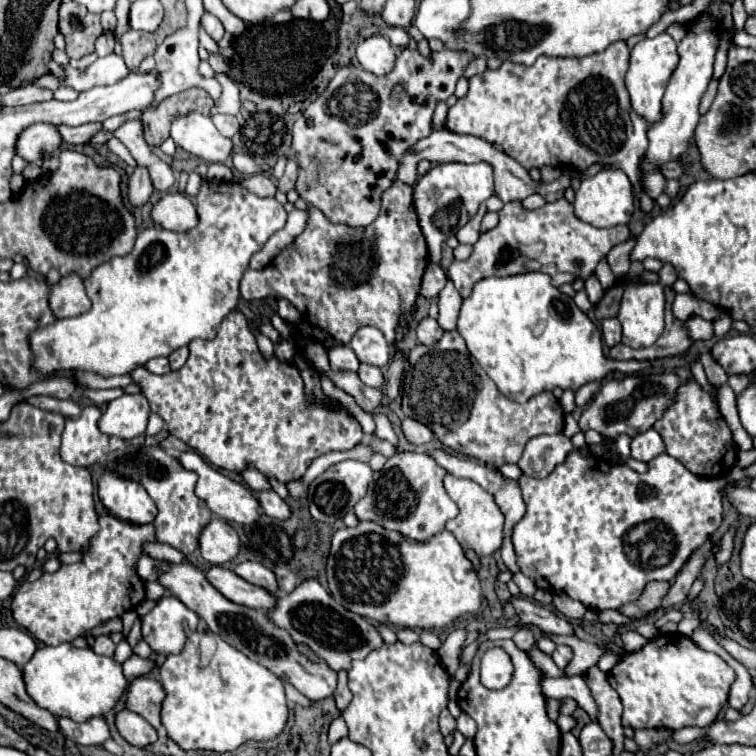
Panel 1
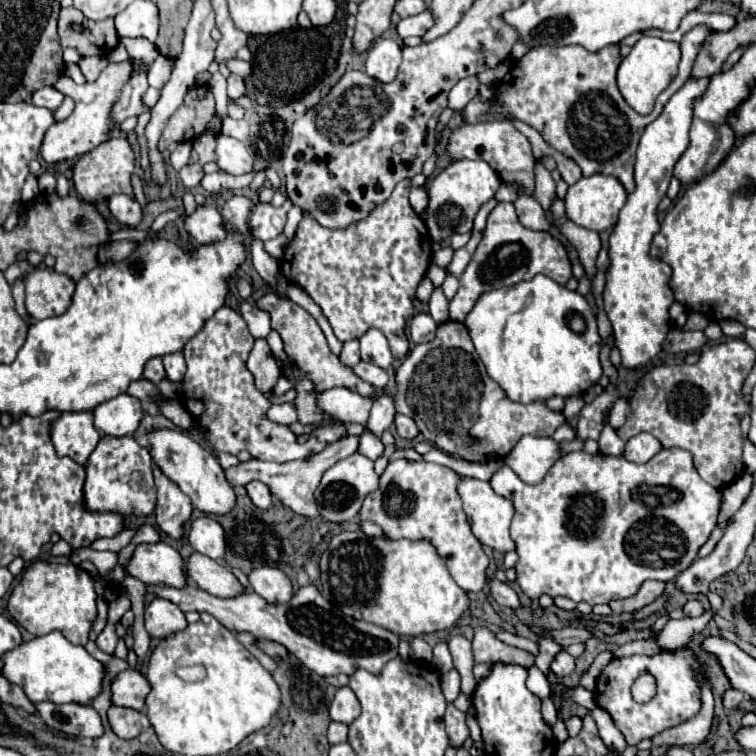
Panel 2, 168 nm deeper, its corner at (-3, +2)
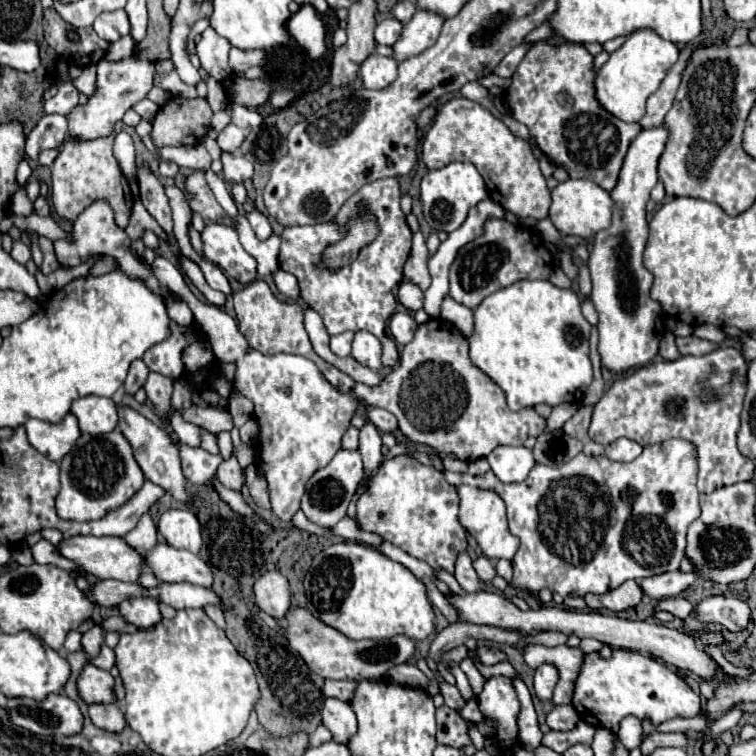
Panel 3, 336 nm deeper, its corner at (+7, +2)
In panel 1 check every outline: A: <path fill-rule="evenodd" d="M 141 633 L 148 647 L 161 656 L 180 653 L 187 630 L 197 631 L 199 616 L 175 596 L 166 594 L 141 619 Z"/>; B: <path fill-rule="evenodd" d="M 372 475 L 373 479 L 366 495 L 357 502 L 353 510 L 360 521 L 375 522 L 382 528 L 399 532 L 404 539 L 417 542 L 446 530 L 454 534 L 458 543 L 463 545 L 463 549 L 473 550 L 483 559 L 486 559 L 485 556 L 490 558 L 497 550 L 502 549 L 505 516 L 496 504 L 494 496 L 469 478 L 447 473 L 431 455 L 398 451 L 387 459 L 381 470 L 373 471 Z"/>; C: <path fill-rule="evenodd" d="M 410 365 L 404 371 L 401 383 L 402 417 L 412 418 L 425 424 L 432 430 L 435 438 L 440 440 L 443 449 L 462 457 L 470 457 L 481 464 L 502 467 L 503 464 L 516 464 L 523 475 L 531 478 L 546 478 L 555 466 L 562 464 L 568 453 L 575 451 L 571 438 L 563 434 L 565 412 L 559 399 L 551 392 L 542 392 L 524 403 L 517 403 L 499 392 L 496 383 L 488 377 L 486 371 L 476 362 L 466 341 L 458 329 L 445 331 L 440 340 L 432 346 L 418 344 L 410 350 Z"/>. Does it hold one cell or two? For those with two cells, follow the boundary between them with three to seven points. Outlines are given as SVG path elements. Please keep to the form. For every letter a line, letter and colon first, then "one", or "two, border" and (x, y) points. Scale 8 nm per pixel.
A: one
B: two, border (447, 473), (442, 484), (458, 512), (444, 526), (445, 529)
C: two, border (562, 433), (534, 435), (523, 446), (523, 451), (516, 463)

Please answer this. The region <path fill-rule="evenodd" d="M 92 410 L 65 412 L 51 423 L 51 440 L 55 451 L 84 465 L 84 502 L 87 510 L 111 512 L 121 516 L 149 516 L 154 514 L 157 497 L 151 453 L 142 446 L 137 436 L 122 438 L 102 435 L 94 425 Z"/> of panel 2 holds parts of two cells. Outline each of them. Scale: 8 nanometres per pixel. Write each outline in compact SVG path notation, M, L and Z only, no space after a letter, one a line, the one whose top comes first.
M82 410L62 413L62 416L51 423L51 440L59 456L71 458L80 465L87 464L92 450L95 450L102 438L102 434L95 429L94 418L92 410Z
M102 435L84 465L84 502L87 510L111 512L121 516L149 516L154 514L157 497L151 453L142 446L137 436L122 438Z

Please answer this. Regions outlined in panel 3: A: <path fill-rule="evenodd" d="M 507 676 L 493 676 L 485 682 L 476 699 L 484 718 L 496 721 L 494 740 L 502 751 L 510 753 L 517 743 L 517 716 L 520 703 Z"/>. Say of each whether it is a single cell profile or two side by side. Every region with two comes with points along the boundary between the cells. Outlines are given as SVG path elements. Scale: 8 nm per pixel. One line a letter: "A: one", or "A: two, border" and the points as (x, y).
A: one

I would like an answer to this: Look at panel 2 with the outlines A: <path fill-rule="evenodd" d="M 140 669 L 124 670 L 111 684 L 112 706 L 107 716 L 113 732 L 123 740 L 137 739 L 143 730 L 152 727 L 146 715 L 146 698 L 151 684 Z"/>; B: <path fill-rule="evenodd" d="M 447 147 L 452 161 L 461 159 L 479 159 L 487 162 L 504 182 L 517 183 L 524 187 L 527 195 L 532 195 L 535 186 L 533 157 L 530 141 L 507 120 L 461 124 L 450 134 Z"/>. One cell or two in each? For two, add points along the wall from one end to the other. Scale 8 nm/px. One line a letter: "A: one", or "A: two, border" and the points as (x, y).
A: two, border (113, 705), (130, 707), (145, 713)
B: one

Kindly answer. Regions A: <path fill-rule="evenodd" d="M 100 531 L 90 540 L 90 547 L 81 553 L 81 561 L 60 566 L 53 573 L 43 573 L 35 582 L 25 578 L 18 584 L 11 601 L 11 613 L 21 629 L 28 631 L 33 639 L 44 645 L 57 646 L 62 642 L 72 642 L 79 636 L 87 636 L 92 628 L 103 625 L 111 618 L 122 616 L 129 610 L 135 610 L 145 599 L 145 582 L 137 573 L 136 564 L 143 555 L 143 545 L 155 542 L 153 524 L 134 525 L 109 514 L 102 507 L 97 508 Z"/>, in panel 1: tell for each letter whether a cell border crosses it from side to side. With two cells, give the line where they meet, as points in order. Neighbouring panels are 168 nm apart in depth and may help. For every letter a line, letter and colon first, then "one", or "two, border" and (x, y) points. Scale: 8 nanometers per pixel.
A: one

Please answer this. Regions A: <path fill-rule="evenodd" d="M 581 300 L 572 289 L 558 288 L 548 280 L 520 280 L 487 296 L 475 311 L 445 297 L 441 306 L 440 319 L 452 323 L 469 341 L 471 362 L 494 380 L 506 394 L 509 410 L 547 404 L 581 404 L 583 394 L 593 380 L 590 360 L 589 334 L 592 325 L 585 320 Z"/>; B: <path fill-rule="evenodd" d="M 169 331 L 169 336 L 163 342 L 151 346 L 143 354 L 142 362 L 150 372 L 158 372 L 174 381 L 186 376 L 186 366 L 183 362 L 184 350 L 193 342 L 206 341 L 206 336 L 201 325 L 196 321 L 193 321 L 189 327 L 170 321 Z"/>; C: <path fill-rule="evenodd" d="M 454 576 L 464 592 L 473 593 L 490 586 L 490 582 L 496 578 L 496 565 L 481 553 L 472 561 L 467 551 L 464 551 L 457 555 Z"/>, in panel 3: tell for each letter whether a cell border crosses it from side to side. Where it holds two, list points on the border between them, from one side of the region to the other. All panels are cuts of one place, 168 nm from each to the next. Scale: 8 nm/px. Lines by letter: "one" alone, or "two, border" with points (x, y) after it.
A: two, border (473, 311), (473, 329), (468, 339)
B: one
C: two, border (472, 561), (472, 567), (483, 586)

